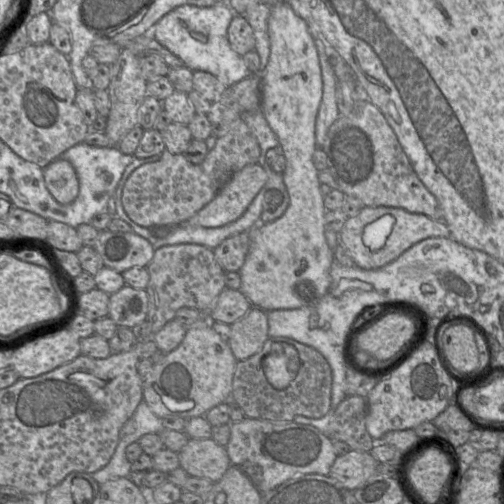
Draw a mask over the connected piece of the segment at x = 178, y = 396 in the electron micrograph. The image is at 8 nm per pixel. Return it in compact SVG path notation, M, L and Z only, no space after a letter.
M207 313L207 320L203 324L197 324L196 326L187 327L186 335L181 344L173 351L167 353L167 355L161 362L154 364L151 372L147 376L143 377L143 400L148 404L152 412L161 419L165 417L181 417L189 419L197 416L205 416L205 414L210 409L221 403L228 401L228 399L231 398L232 382L237 362L238 360L235 358L228 342L225 342L221 338L221 336L212 328L211 321L208 318Z

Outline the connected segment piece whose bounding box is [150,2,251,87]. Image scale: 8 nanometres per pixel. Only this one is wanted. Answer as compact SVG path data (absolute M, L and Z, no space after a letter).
M217 2L211 7L182 5L164 15L150 34L187 68L209 72L229 87L251 74L242 56L231 49L228 41L228 27L234 15L227 2Z

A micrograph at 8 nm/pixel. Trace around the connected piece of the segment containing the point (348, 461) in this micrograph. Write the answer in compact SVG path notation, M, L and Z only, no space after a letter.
M350 450L336 457L329 476L349 491L354 491L377 472L377 464L370 452Z

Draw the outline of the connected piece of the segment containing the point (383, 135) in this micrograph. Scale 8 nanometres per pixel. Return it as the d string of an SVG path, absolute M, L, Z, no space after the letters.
M359 101L350 115L339 116L331 125L322 149L328 156L326 170L346 196L360 199L367 207L402 208L442 220L437 199L418 178L394 130L370 101Z

